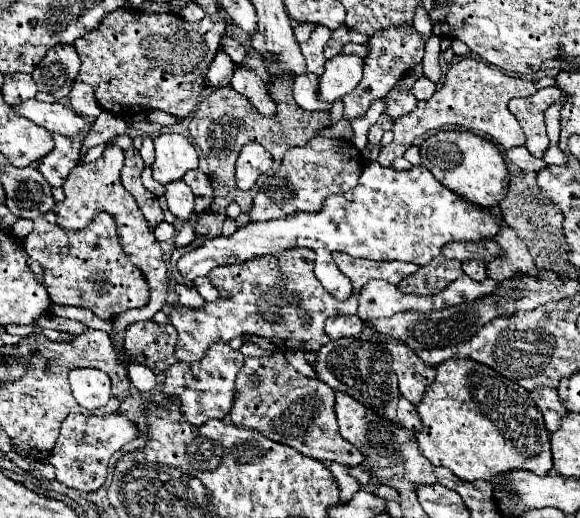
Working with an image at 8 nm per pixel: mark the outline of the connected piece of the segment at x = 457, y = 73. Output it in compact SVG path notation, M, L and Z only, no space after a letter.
M465 56L459 62L453 62L451 68L445 74L445 80L439 84L439 90L429 98L421 100L415 108L415 112L401 116L393 122L393 134L395 140L379 150L377 162L381 166L391 166L395 158L401 158L405 150L413 144L413 140L429 130L443 130L449 126L455 128L471 128L471 132L487 134L491 140L501 144L505 150L525 144L525 134L515 120L515 116L507 110L507 100L515 96L531 96L539 88L535 86L535 80L521 78L521 76L509 76L503 70L497 70L497 66L491 66L483 60Z

